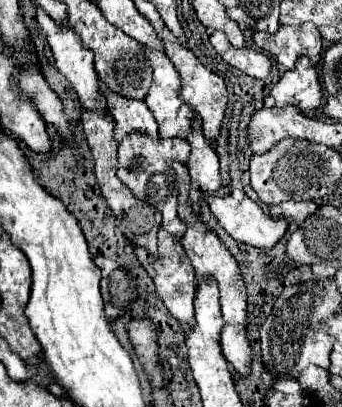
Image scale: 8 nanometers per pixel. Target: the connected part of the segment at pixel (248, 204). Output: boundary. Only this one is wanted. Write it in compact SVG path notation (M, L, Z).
M208 195L206 201L218 223L236 241L270 249L274 247L276 241L282 239L282 235L288 229L286 219L274 219L266 215L262 207L254 203L250 197L234 199L232 195L226 197Z

